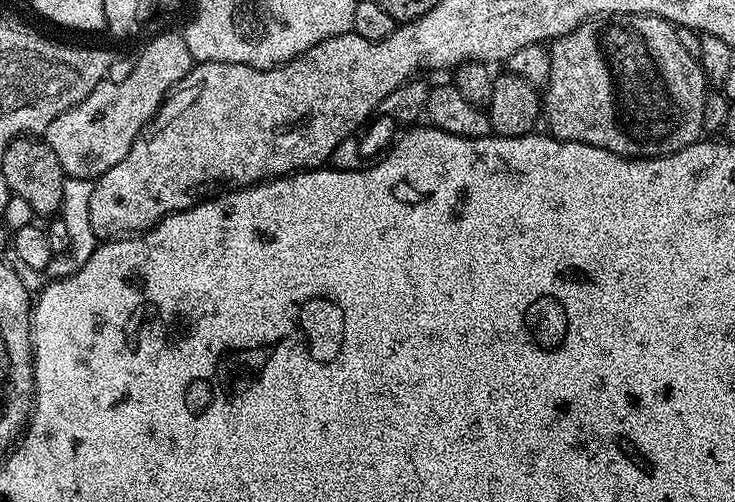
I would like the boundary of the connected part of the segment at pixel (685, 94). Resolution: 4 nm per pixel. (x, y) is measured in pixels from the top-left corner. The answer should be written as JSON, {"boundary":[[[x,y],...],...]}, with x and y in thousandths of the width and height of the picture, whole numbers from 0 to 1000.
{"boundary":[[[846,28],[845,32],[829,32],[826,36],[807,36],[796,40],[780,64],[769,72],[761,72],[748,88],[748,155],[737,177],[737,231],[746,239],[744,261],[755,277],[774,279],[788,287],[801,287],[819,299],[830,299],[842,311],[856,315],[886,315],[890,311],[910,311],[933,291],[948,285],[959,269],[958,229],[961,227],[961,195],[966,181],[966,161],[952,137],[951,120],[939,116],[939,108],[922,84],[920,66],[921,50],[913,48],[894,32],[864,32],[863,28]]]}

